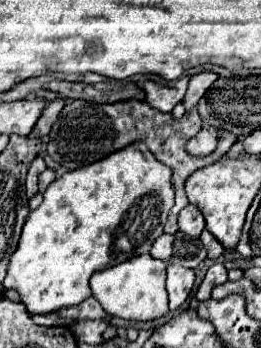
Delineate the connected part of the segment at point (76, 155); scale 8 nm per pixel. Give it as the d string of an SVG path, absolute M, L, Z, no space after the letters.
M69 99L65 103L63 111L59 113L55 125L51 127L47 153L51 155L53 161L57 161L65 169L73 171L83 165L95 163L103 157L107 157L109 153L115 153L131 143L137 143L137 141L145 143L149 147L149 151L155 155L155 159L173 171L171 183L175 189L175 205L169 211L169 219L165 223L165 233L177 233L179 231L177 215L189 203L185 197L185 179L191 173L195 173L197 169L217 163L231 149L231 145L235 141L239 141L231 133L221 133L221 141L219 141L215 153L211 153L209 157L189 157L185 153L185 143L189 141L189 137L197 135L197 129L201 129L201 117L199 117L197 109L187 111L181 119L173 119L169 113L161 113L161 111L149 107L145 101L121 101L121 103L111 103L111 105L97 105L97 103L89 103L83 99Z

